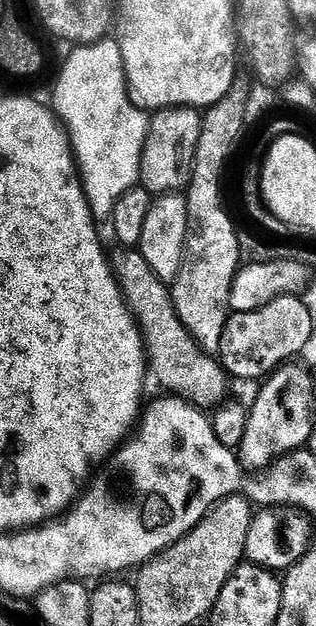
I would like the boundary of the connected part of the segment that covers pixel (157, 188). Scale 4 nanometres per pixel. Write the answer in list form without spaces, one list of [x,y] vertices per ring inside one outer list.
[[[170,108],[154,113],[149,124],[148,142],[141,160],[141,173],[148,176],[150,195],[167,196],[167,188],[174,192],[188,187],[193,177],[193,161],[201,135],[202,115],[193,108]]]

